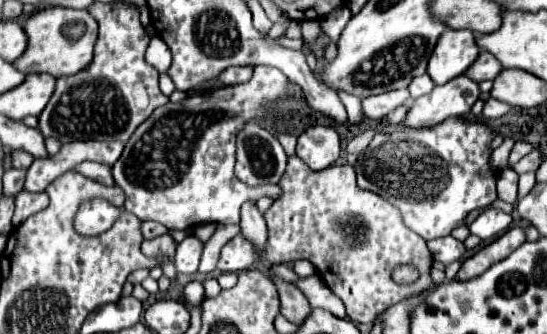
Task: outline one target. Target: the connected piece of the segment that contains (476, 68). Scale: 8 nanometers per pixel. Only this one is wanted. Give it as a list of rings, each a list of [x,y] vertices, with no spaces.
[[[481,52],[477,56],[477,60],[471,64],[471,68],[465,72],[465,76],[471,78],[473,82],[483,82],[483,80],[493,80],[501,70],[503,70],[503,66],[499,66],[499,62],[495,62],[493,54]]]

